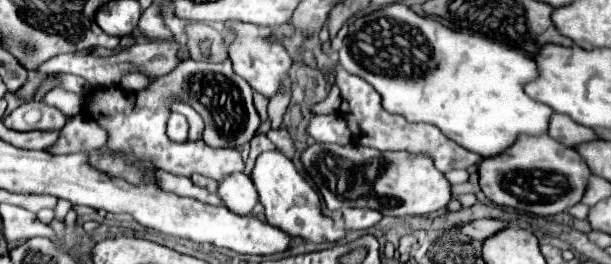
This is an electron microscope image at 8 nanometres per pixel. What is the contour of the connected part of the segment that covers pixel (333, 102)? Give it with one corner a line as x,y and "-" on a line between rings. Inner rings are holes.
333,86
333,88
331,88
331,92
329,92
329,96
327,96
323,102
315,104
313,112
317,112
317,114
333,114
333,112
337,112
337,110
339,110
339,104
341,104
339,88
337,88
337,86

